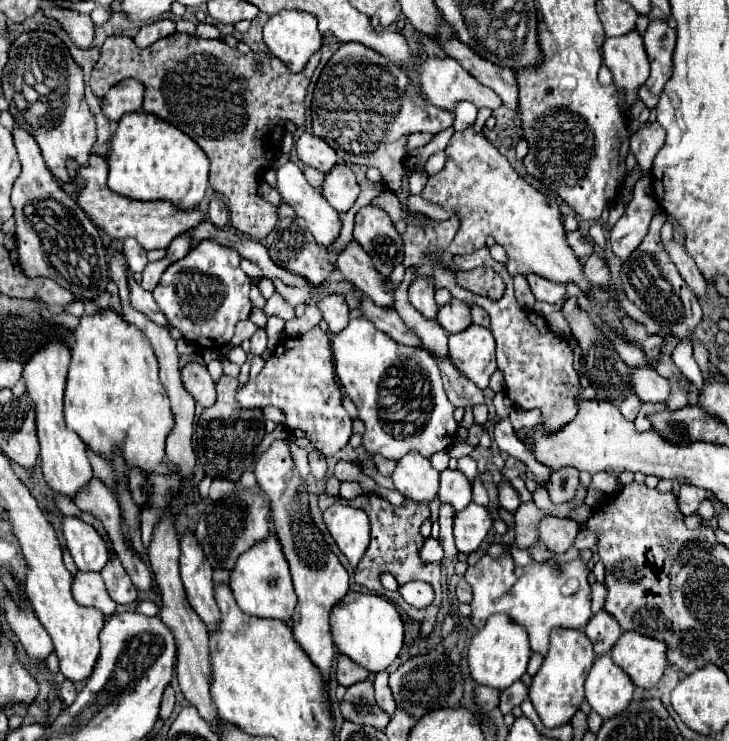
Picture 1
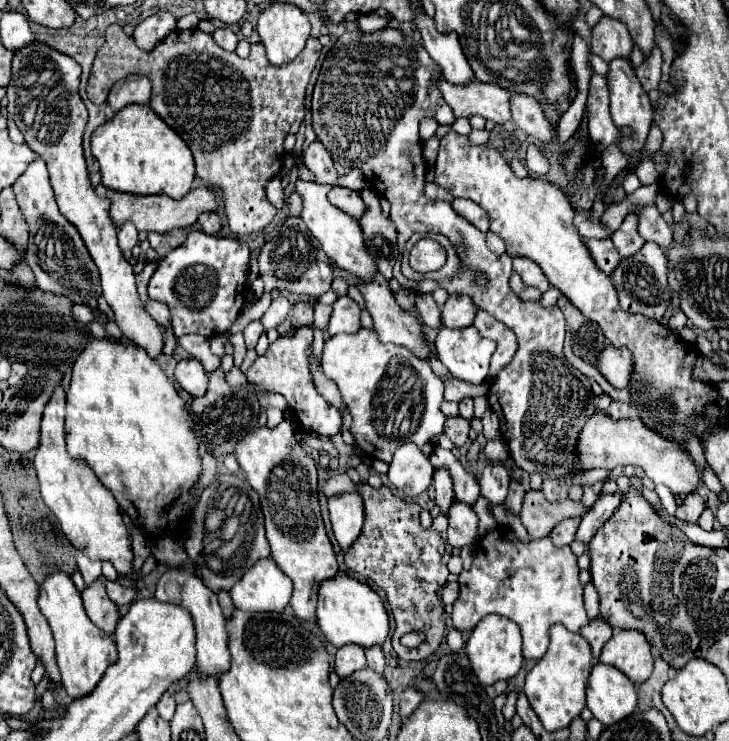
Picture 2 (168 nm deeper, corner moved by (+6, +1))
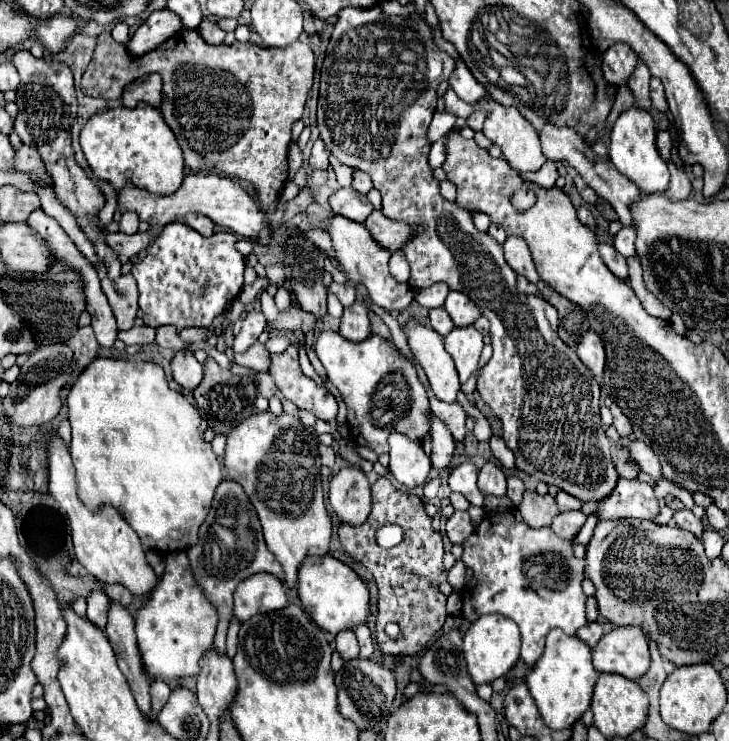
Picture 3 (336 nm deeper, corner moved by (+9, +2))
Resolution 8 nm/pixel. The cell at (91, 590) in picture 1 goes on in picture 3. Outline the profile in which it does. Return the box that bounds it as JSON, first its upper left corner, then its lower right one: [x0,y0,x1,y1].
[105,603,153,717]

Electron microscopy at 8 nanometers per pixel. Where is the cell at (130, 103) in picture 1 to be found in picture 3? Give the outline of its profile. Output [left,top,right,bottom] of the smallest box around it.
[121,73,163,107]

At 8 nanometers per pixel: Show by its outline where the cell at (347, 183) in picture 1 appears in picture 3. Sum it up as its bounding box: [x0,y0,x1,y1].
[329,187,373,223]

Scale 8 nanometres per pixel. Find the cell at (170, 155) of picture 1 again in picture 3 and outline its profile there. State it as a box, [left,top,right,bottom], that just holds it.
[81,103,185,195]

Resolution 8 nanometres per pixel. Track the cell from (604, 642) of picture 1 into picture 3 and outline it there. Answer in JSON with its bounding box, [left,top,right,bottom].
[577,621,603,649]

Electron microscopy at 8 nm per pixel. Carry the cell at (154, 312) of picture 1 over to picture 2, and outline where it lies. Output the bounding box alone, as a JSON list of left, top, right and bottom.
[144,300,172,340]

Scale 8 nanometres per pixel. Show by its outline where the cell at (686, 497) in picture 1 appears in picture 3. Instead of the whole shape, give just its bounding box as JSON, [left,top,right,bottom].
[673,509,705,537]

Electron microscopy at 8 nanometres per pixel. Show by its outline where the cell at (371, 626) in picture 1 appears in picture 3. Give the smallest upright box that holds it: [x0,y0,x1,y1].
[299,557,371,635]

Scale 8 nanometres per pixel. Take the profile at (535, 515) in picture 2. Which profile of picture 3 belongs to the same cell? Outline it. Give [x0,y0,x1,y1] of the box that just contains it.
[517,491,559,529]

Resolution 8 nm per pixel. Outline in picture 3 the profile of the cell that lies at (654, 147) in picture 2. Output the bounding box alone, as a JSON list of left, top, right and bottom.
[657,131,671,161]

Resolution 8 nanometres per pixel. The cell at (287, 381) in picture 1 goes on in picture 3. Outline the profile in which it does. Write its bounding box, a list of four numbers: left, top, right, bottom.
[267,345,337,423]

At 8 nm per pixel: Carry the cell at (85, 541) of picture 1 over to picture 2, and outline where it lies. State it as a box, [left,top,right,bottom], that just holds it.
[76,550,102,586]

